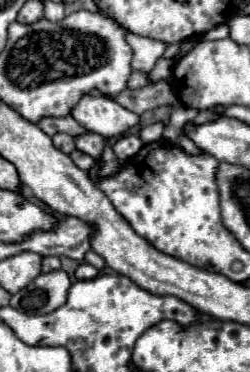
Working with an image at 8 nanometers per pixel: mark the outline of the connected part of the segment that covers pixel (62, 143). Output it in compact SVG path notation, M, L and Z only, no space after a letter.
M57 132L57 134L53 136L53 144L55 144L57 150L61 150L61 152L65 152L65 154L69 154L71 150L75 150L73 136L69 136L69 134L65 134L65 132Z

